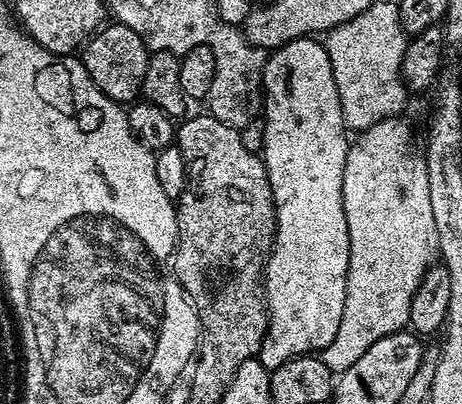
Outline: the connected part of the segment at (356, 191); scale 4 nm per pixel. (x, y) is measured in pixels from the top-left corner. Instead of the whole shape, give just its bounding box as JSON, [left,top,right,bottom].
[319,117,439,373]

